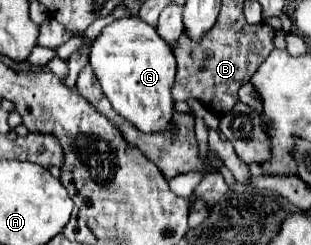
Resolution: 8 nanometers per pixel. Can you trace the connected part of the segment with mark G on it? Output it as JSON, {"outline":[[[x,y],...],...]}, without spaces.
{"outline":[[[123,17],[107,25],[91,45],[89,63],[103,87],[103,93],[123,119],[143,133],[169,131],[173,137],[177,135],[173,123],[175,101],[171,97],[177,63],[171,47],[157,35],[155,27],[145,25],[139,17]]]}

